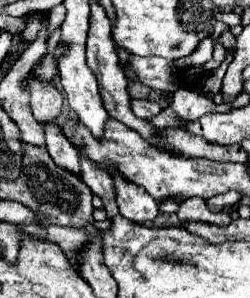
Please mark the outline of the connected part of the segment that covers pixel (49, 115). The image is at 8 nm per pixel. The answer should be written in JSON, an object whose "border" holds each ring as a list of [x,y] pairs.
{"border":[[[29,78],[29,90],[31,90],[31,110],[37,122],[47,124],[55,122],[55,118],[61,112],[63,106],[63,94],[55,88],[53,82],[37,82]]]}

